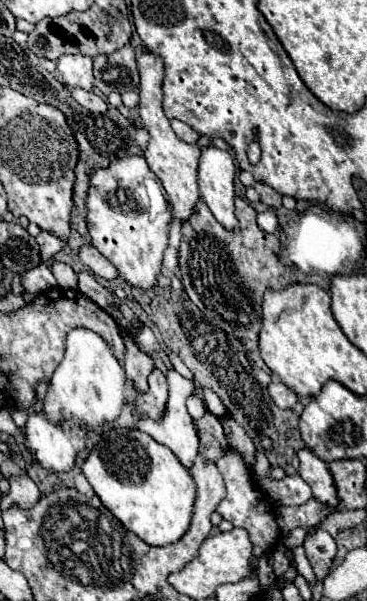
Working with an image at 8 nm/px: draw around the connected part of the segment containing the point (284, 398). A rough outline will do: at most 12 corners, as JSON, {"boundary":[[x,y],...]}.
{"boundary":[[281,381],[269,385],[269,395],[281,409],[293,409],[299,397]]}

